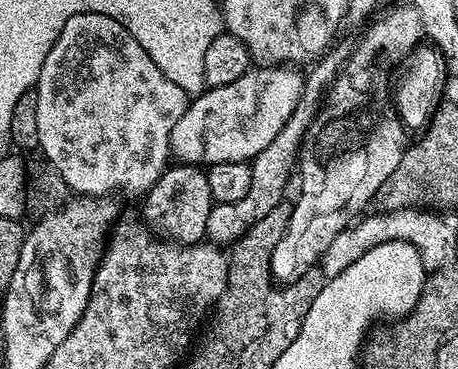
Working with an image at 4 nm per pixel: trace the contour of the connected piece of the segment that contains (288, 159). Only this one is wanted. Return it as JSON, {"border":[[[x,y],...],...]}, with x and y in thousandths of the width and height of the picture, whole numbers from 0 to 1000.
{"border":[[[738,108],[705,152],[681,173],[662,217],[662,241],[648,290],[605,360],[585,398],[579,398],[548,439],[546,512],[522,547],[469,550],[456,577],[450,645],[483,669],[498,667],[533,637],[561,599],[570,599],[581,580],[609,561],[618,547],[618,528],[631,491],[631,474],[651,439],[653,407],[662,396],[666,360],[688,322],[690,304],[703,287],[712,244],[740,201],[760,154],[769,149],[773,108]]]}

